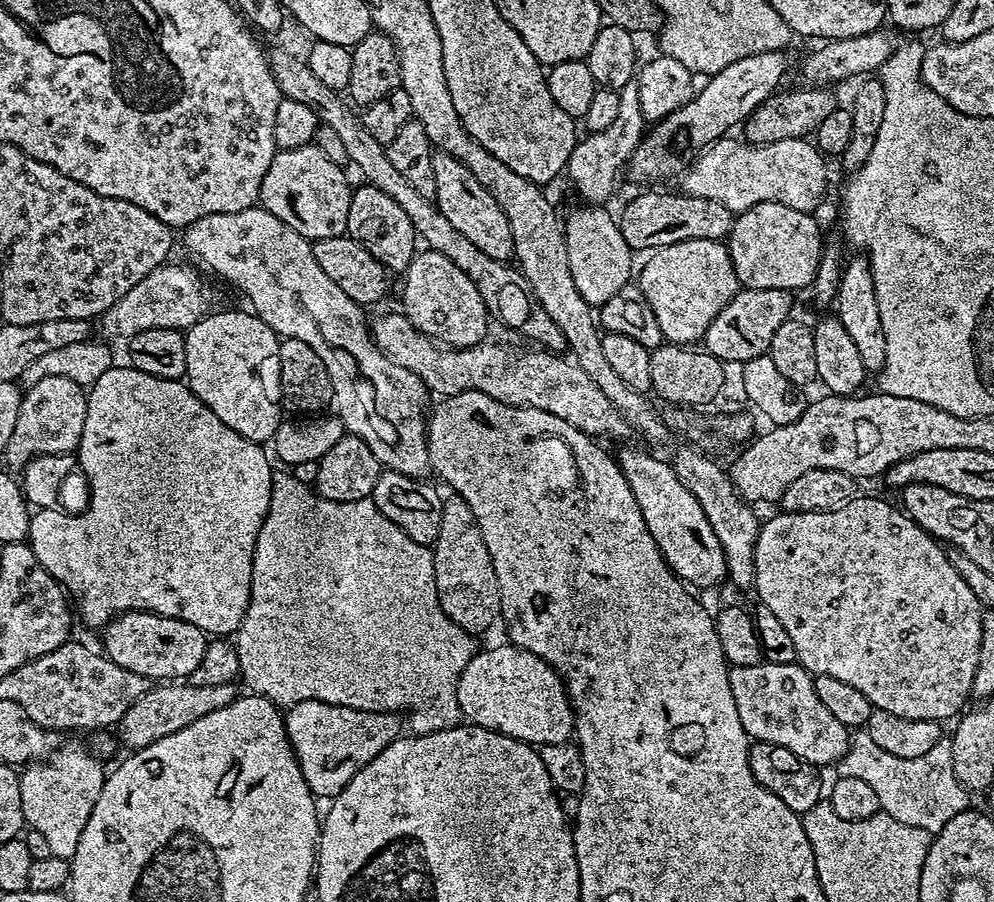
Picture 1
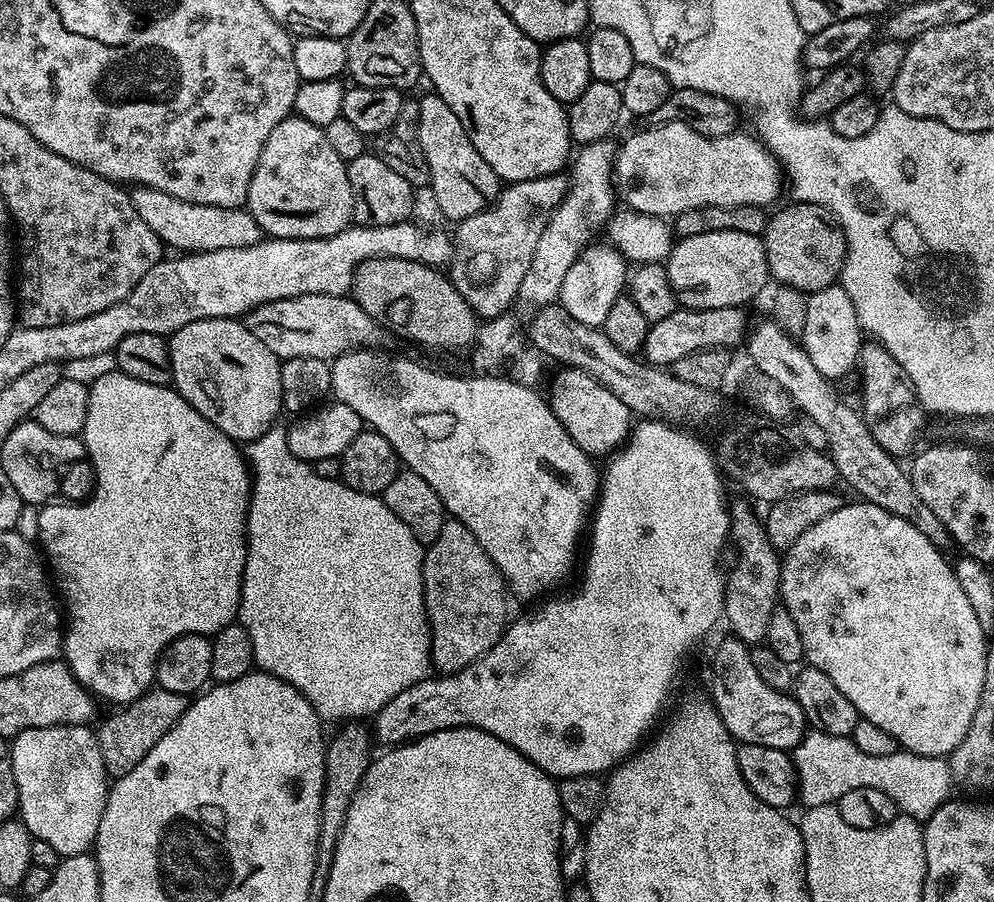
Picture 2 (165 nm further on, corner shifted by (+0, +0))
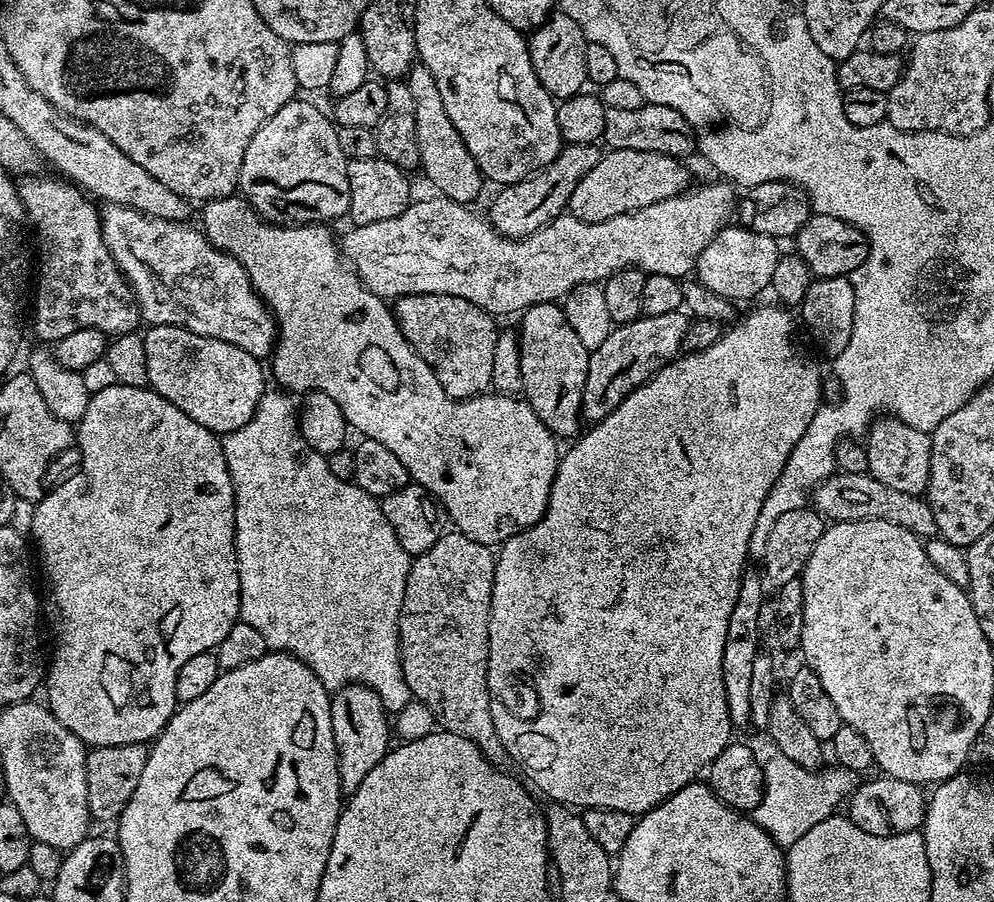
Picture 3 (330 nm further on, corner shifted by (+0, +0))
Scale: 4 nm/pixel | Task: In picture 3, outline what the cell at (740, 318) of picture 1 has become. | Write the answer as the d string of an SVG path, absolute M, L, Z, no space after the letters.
M687 311L646 316L641 314L629 324L613 327L602 346L591 349L586 370L586 386L582 392L581 417L598 422L614 411L638 386L642 386L659 368L664 368L681 355L690 316Z

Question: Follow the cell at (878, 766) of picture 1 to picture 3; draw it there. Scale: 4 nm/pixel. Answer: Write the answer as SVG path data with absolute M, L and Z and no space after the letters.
M776 752L772 754L769 760L763 761L764 766L764 793L762 794L762 802L758 802L758 806L750 813L751 819L755 820L758 826L762 826L764 830L771 834L780 847L787 848L802 835L806 834L813 826L818 826L818 822L822 822L826 818L837 815L836 808L845 803L851 796L858 783L857 773L846 770L839 766L821 767L819 770L815 768L803 768L798 766L798 762L792 762L786 754Z

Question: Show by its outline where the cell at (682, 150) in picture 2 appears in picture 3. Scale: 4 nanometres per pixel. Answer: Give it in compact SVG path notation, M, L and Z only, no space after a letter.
M621 148L605 151L598 166L594 166L590 174L580 179L578 186L574 186L574 194L570 194L567 211L588 224L597 224L618 214L662 202L662 198L679 196L690 184L688 172L683 166L685 165L679 159L658 152Z

